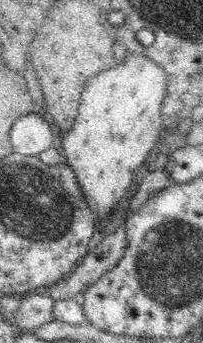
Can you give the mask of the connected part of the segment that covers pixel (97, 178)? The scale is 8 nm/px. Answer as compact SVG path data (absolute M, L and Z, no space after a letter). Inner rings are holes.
M127 52L123 61L116 63L113 69L101 71L87 80L81 95L77 121L65 132L62 148L65 151L67 165L77 173L77 182L93 210L94 220L100 217L103 221L108 215L112 215L113 207L128 197L135 173L147 165L148 153L162 133L161 105L165 93L167 93L165 70L149 57L136 52Z

